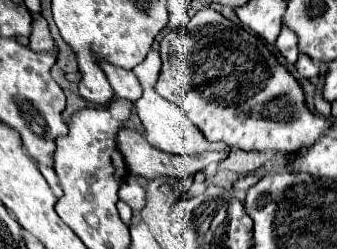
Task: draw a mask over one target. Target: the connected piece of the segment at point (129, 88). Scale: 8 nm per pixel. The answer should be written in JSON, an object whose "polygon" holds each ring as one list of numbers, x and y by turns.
{"polygon":[[101,63,101,69,105,71,113,91,115,91,115,97,139,99,141,85,139,85,137,77,133,75,133,71,125,71,125,69,119,69,119,67,109,65,109,63]]}

